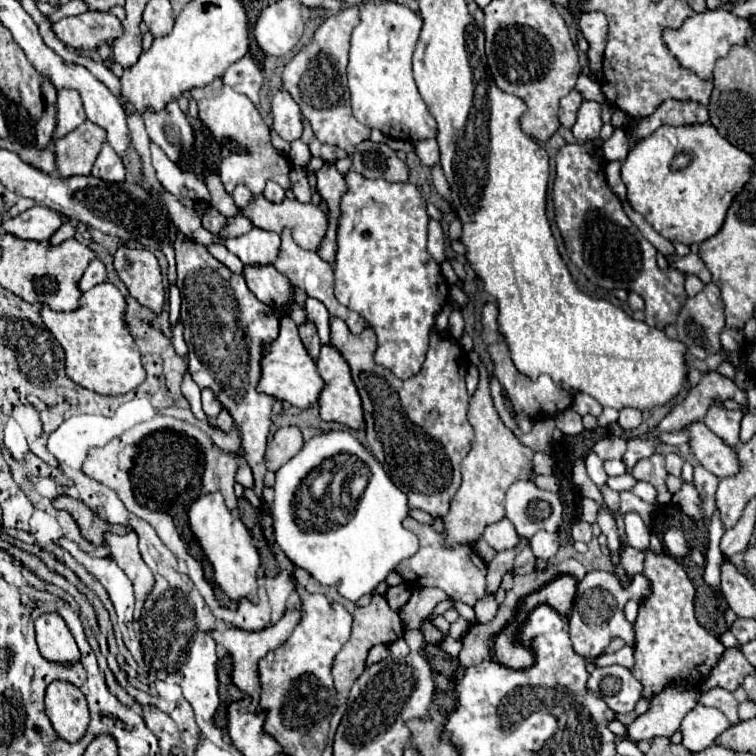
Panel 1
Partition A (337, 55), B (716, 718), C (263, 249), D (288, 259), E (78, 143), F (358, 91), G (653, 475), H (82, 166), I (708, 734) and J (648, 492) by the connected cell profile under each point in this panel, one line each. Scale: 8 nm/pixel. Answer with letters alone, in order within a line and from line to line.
A
B I
C
D
E H
F
G
J

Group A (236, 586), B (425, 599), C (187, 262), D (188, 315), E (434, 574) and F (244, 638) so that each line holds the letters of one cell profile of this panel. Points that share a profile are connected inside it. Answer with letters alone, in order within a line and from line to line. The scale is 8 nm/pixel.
A
B
C D
E
F

